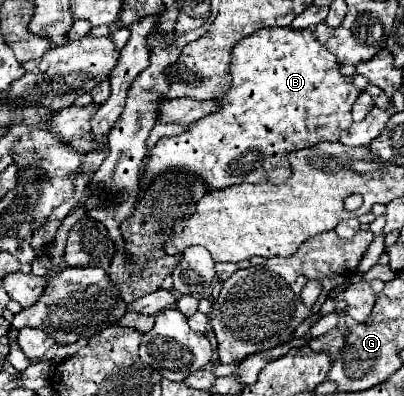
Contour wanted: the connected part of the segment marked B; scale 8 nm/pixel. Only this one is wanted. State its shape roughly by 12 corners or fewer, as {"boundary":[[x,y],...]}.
{"boundary":[[311,29],[231,49],[217,111],[163,137],[207,189],[283,183],[287,155],[339,141],[361,93]]}

